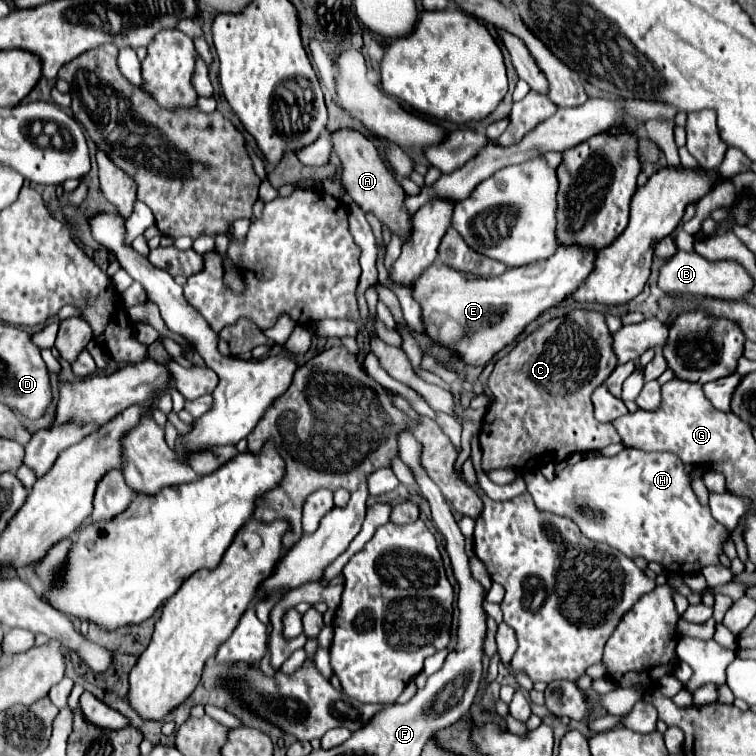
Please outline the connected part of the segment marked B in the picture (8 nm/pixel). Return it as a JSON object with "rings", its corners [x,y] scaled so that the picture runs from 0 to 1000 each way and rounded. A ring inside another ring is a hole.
{"rings":[[[896,332],[872,356],[872,382],[880,390],[917,390],[917,393],[946,393],[959,398],[980,398],[996,382],[996,369],[972,345],[935,345],[922,335]]]}

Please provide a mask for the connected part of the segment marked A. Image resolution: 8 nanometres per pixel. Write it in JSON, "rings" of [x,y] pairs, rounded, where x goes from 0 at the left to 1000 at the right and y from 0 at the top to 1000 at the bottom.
{"rings":[[[448,171],[440,176],[443,202],[454,216],[454,245],[459,255],[478,271],[483,282],[493,282],[504,295],[515,300],[520,311],[525,311],[533,321],[544,313],[544,282],[536,274],[536,253],[520,229],[512,224],[509,213],[501,205],[499,192],[485,184],[480,176],[467,171]]]}

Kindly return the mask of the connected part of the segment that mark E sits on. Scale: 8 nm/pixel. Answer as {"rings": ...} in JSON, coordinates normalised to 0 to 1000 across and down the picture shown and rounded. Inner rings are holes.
{"rings":[[[742,324],[729,343],[671,356],[655,369],[618,366],[575,343],[546,374],[546,393],[557,403],[562,440],[575,454],[602,459],[620,483],[642,483],[657,464],[673,456],[697,427],[755,393],[787,353],[787,340],[790,335],[779,327]],[[591,446],[602,446],[602,454]]]}

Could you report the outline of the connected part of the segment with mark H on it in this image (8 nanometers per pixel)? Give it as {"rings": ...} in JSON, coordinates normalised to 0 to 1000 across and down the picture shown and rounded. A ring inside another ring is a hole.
{"rings":[[[824,594],[811,604],[787,604],[769,607],[761,615],[750,615],[745,623],[734,626],[726,636],[716,623],[694,623],[692,634],[697,636],[697,649],[705,655],[708,668],[716,676],[729,676],[742,684],[753,684],[763,692],[769,705],[790,718],[803,718],[806,724],[827,731],[829,737],[853,737],[877,747],[888,758],[925,758],[935,745],[948,745],[956,731],[956,718],[964,710],[964,702],[946,692],[940,676],[930,671],[917,652],[906,615],[896,602],[888,599],[856,599],[848,594]]]}

